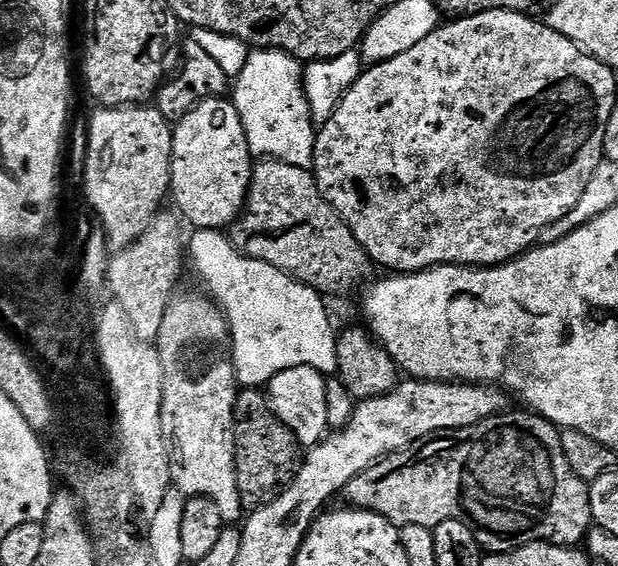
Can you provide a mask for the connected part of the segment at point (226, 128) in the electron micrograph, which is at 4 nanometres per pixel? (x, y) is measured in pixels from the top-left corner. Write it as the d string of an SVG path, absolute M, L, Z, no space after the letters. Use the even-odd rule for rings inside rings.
M229 98L209 99L197 103L174 127L172 145L172 169L170 170L170 195L172 203L182 210L181 218L191 223L191 228L216 231L231 226L241 216L250 194L252 156L248 149L248 137L240 121L240 113Z

